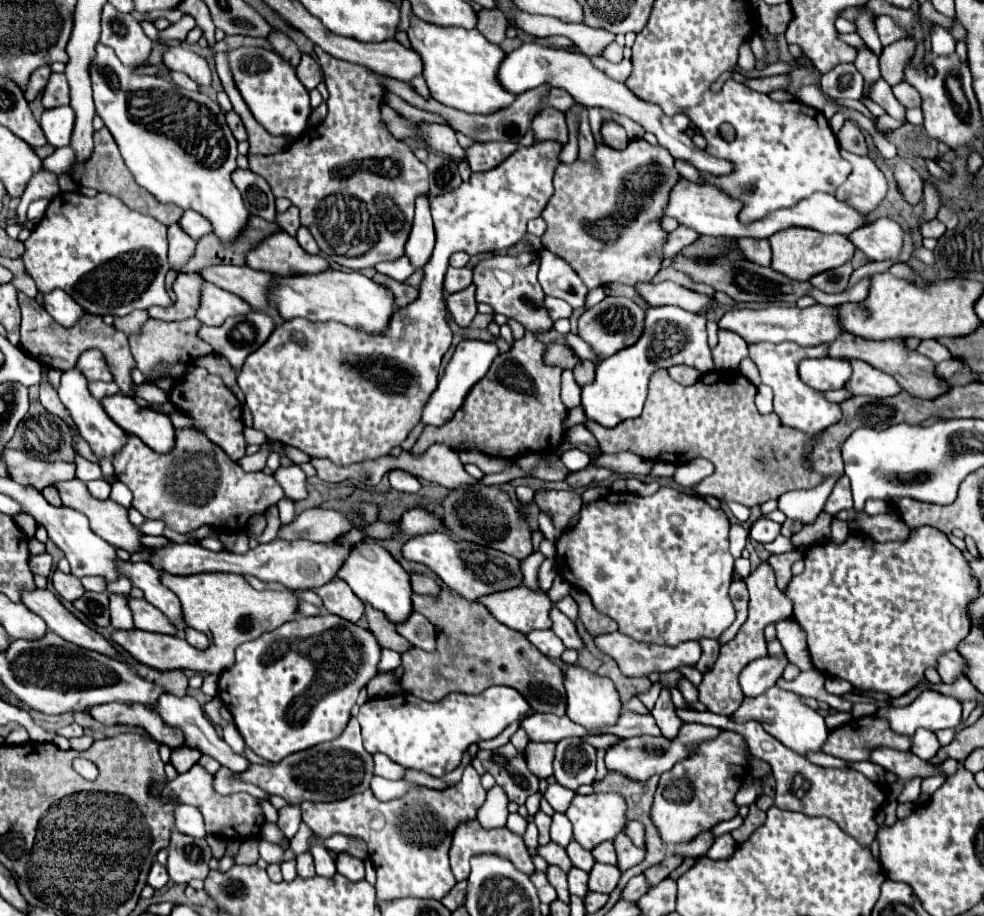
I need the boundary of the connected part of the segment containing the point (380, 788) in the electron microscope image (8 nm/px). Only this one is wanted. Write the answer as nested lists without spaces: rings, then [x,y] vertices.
[[[376,776],[376,778],[372,780],[372,784],[370,784],[372,792],[374,792],[380,800],[392,800],[392,798],[404,796],[408,790],[412,790],[412,788],[416,788],[416,786],[418,786],[418,784],[412,784],[412,782],[408,782],[408,780],[396,780],[396,782],[392,782],[392,780],[384,780],[384,778],[380,778],[380,776]]]

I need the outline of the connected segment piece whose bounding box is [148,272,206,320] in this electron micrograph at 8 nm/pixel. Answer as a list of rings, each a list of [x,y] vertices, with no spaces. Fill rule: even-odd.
[[[178,274],[174,282],[174,292],[176,292],[176,302],[168,308],[162,306],[152,306],[148,308],[150,318],[158,320],[186,320],[196,316],[196,310],[200,308],[200,290],[204,286],[204,278],[200,274]]]

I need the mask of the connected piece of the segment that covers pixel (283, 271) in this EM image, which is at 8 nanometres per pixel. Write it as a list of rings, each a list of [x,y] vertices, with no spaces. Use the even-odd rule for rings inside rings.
[[[276,232],[258,248],[250,250],[250,254],[246,254],[246,264],[254,270],[264,270],[278,276],[316,274],[332,268],[320,254],[312,256],[304,252],[296,238],[286,232]]]

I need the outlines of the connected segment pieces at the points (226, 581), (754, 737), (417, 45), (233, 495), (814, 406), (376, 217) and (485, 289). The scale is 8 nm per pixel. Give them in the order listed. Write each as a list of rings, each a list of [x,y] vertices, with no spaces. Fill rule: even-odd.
[[[160,572],[160,580],[168,586],[182,604],[184,622],[190,628],[204,632],[210,640],[206,650],[196,650],[188,646],[186,640],[176,640],[176,636],[162,636],[156,632],[144,630],[116,630],[112,640],[118,642],[124,650],[128,650],[138,662],[148,664],[158,670],[194,670],[204,674],[220,674],[220,670],[228,670],[234,662],[236,646],[258,638],[264,632],[270,632],[284,622],[292,620],[296,614],[298,600],[292,592],[258,592],[254,590],[242,576],[238,574],[192,574],[192,576],[174,576],[168,572]]]
[[[678,710],[682,722],[702,722],[712,724],[724,730],[734,731],[744,737],[753,756],[766,760],[776,776],[776,798],[774,804],[782,810],[802,812],[808,816],[826,816],[834,820],[846,834],[856,838],[862,846],[870,846],[874,842],[878,824],[876,824],[876,810],[886,800],[886,788],[870,782],[864,774],[856,770],[836,770],[836,768],[822,768],[806,762],[806,758],[792,754],[786,746],[780,746],[776,738],[764,734],[762,725],[756,721],[744,724],[735,723],[728,716],[714,714],[714,712],[694,712],[694,710]]]
[[[412,16],[408,38],[412,48],[424,60],[424,78],[432,98],[444,102],[444,106],[452,106],[468,114],[494,114],[496,110],[508,108],[516,100],[516,94],[508,94],[496,78],[506,52],[488,42],[478,30],[440,28]]]
[[[194,428],[176,430],[176,448],[170,454],[156,454],[138,436],[130,436],[130,442],[114,458],[114,470],[116,478],[132,490],[132,506],[138,512],[142,512],[150,520],[164,520],[168,528],[182,534],[202,524],[218,526],[228,532],[240,532],[246,528],[246,522],[254,512],[264,512],[270,504],[276,504],[284,496],[280,484],[276,484],[270,474],[244,472],[238,462],[232,462],[220,446],[210,442],[206,434]]]
[[[760,342],[760,344],[750,344],[750,358],[756,362],[762,382],[768,384],[774,390],[774,412],[780,416],[780,420],[786,426],[798,428],[802,432],[806,432],[808,442],[812,442],[812,436],[816,432],[822,432],[824,428],[828,428],[830,424],[836,424],[840,420],[840,406],[838,404],[830,404],[826,402],[820,392],[812,390],[810,386],[806,386],[800,376],[798,376],[798,362],[802,358],[820,358],[828,354],[830,344],[820,344],[820,346],[796,346],[796,342],[780,342],[780,344],[772,344],[772,342]]]
[[[314,46],[314,52],[318,56],[318,62],[322,66],[322,72],[324,72],[324,82],[326,82],[326,88],[330,92],[330,98],[328,98],[328,116],[324,118],[322,124],[314,126],[314,128],[308,128],[300,138],[296,138],[284,152],[278,152],[278,154],[272,154],[272,156],[252,156],[248,154],[248,162],[250,162],[250,170],[260,174],[272,188],[272,194],[276,198],[288,198],[294,206],[298,206],[300,210],[300,222],[302,226],[306,226],[312,236],[316,238],[320,250],[324,252],[324,256],[328,256],[332,262],[336,264],[342,264],[350,270],[362,270],[362,268],[368,268],[368,266],[376,266],[378,262],[382,260],[394,260],[394,258],[400,258],[404,256],[404,242],[408,240],[408,234],[410,234],[410,228],[412,228],[412,216],[414,216],[414,200],[418,196],[426,196],[428,194],[428,170],[426,166],[414,156],[414,152],[402,142],[402,140],[396,140],[388,130],[384,130],[380,126],[380,110],[378,110],[378,104],[382,102],[382,94],[384,94],[384,86],[380,84],[380,78],[378,74],[372,74],[372,70],[364,68],[364,66],[358,66],[358,64],[352,64],[352,62],[344,62],[344,60],[338,60],[330,54],[326,54],[324,50],[320,50],[320,46]]]
[[[520,254],[520,256],[492,256],[488,260],[478,262],[474,268],[474,286],[476,286],[476,300],[486,302],[492,306],[496,314],[504,314],[520,322],[528,332],[538,334],[552,328],[552,320],[542,304],[544,292],[536,280],[538,274],[538,254]]]

